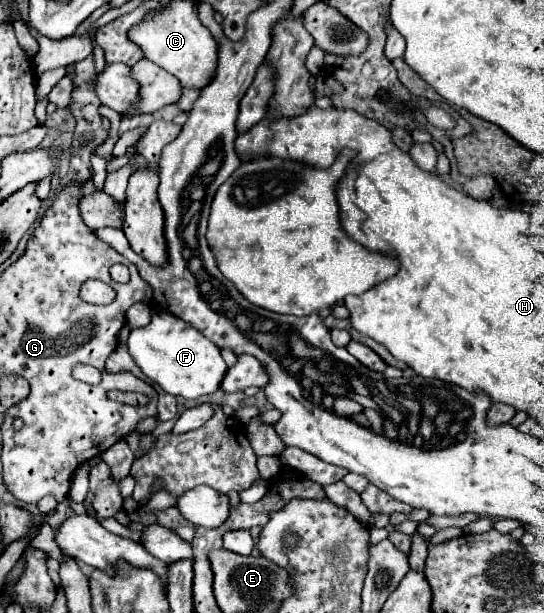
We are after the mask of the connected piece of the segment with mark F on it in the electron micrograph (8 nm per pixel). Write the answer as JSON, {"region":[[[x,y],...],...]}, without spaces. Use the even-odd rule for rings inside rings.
{"region":[[[153,312],[151,322],[145,328],[131,330],[127,348],[143,374],[173,396],[195,400],[213,394],[219,390],[223,374],[227,372],[227,364],[223,362],[219,348],[171,312]]]}

